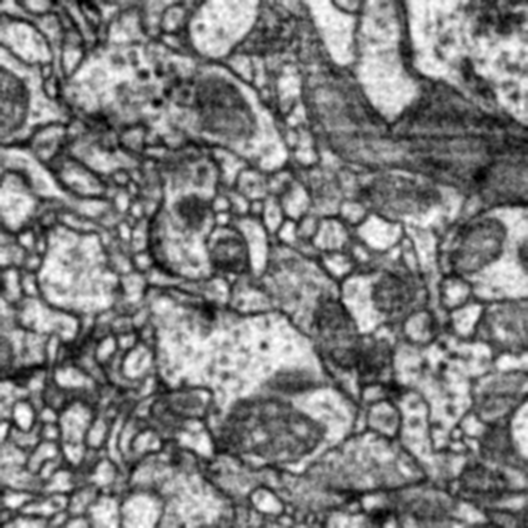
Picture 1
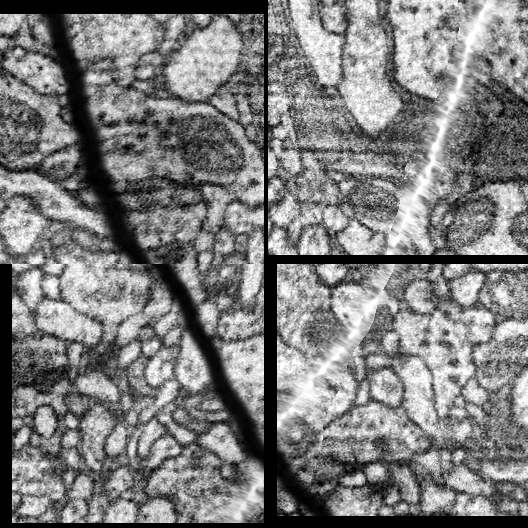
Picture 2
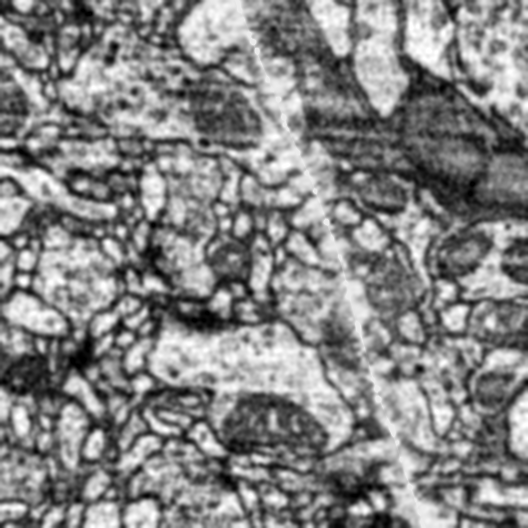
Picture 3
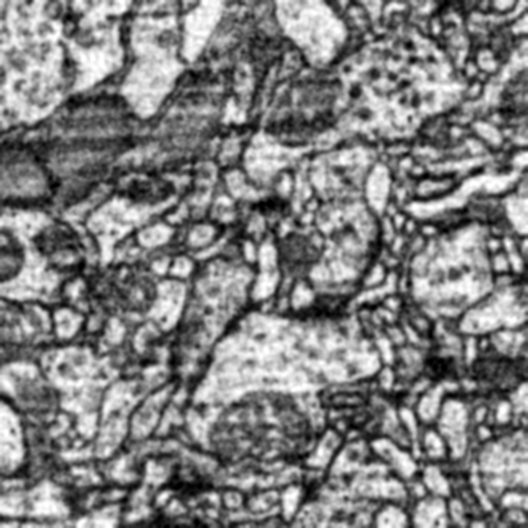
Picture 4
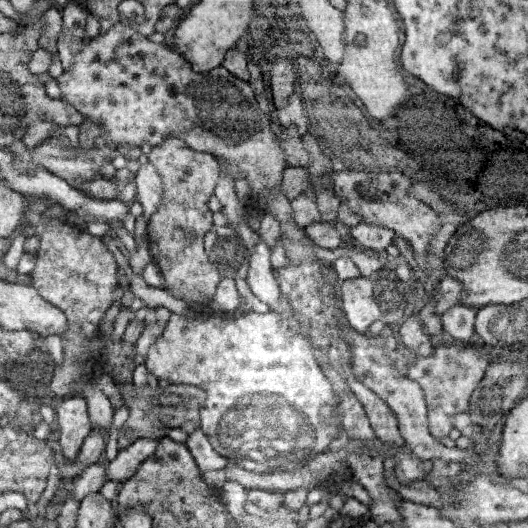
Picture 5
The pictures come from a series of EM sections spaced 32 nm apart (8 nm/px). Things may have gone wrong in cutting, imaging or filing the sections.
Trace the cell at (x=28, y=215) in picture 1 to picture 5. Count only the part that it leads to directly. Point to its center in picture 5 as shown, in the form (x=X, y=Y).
(x=1, y=210)

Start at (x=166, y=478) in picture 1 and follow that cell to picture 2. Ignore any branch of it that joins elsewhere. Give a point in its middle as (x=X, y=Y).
(x=211, y=508)

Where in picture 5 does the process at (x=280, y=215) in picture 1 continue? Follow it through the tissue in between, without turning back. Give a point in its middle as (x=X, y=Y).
(x=270, y=234)

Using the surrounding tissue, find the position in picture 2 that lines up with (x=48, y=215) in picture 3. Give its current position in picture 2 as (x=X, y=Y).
(x=61, y=232)

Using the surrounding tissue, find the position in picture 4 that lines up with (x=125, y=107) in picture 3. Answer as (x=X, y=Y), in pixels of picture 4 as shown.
(x=399, y=105)

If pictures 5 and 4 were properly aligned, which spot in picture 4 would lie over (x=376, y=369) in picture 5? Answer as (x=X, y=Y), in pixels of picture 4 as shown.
(x=151, y=369)

